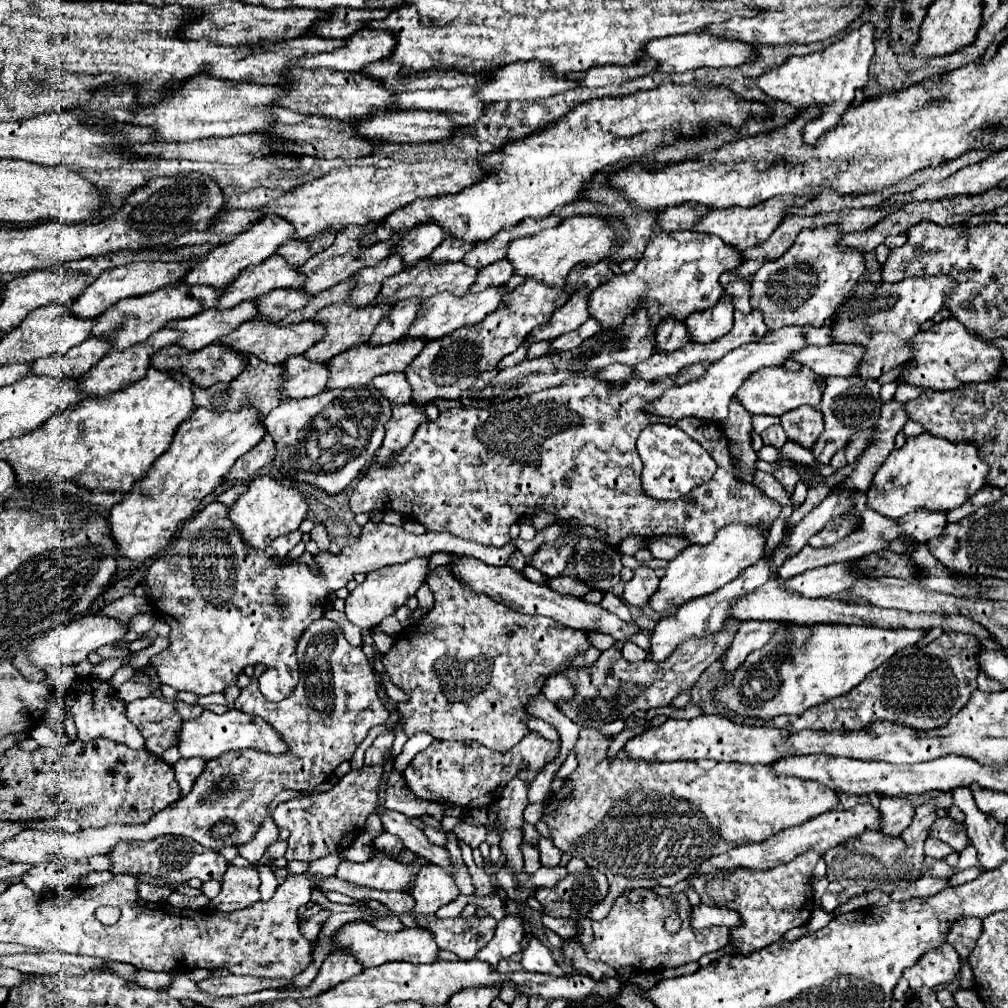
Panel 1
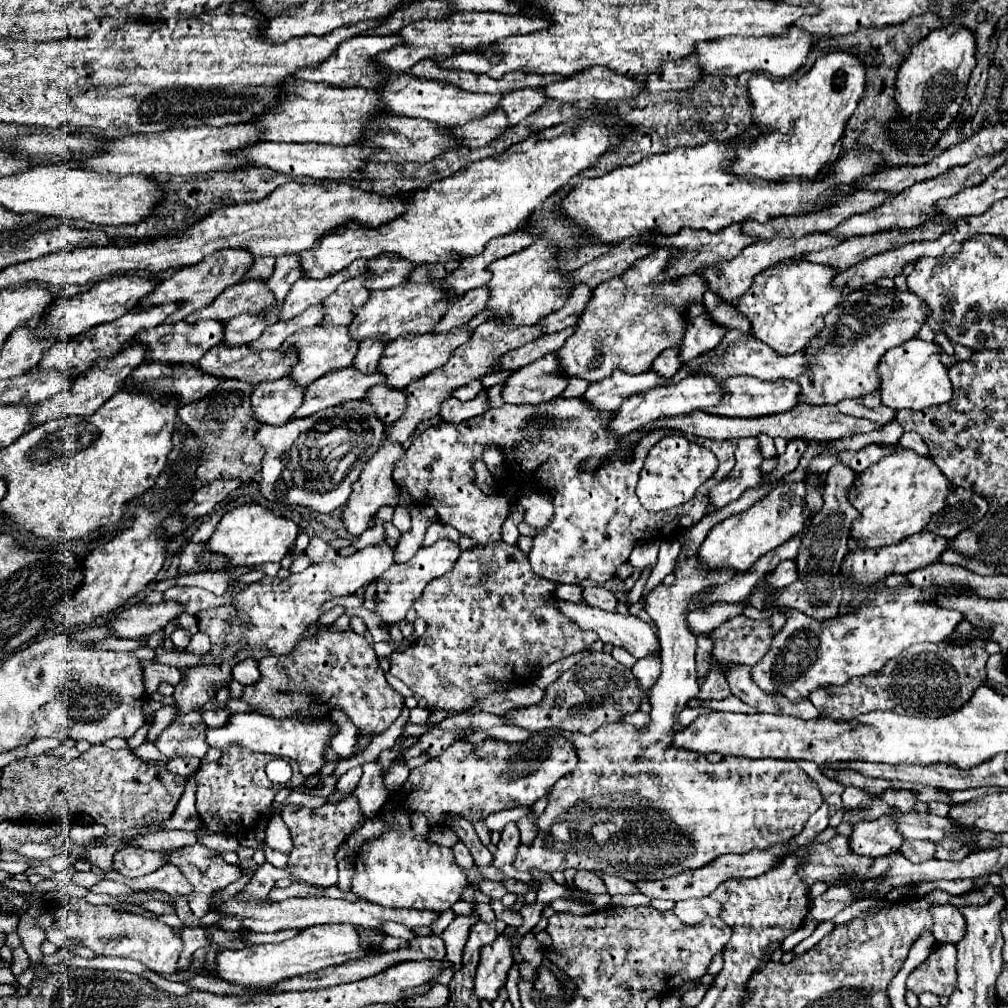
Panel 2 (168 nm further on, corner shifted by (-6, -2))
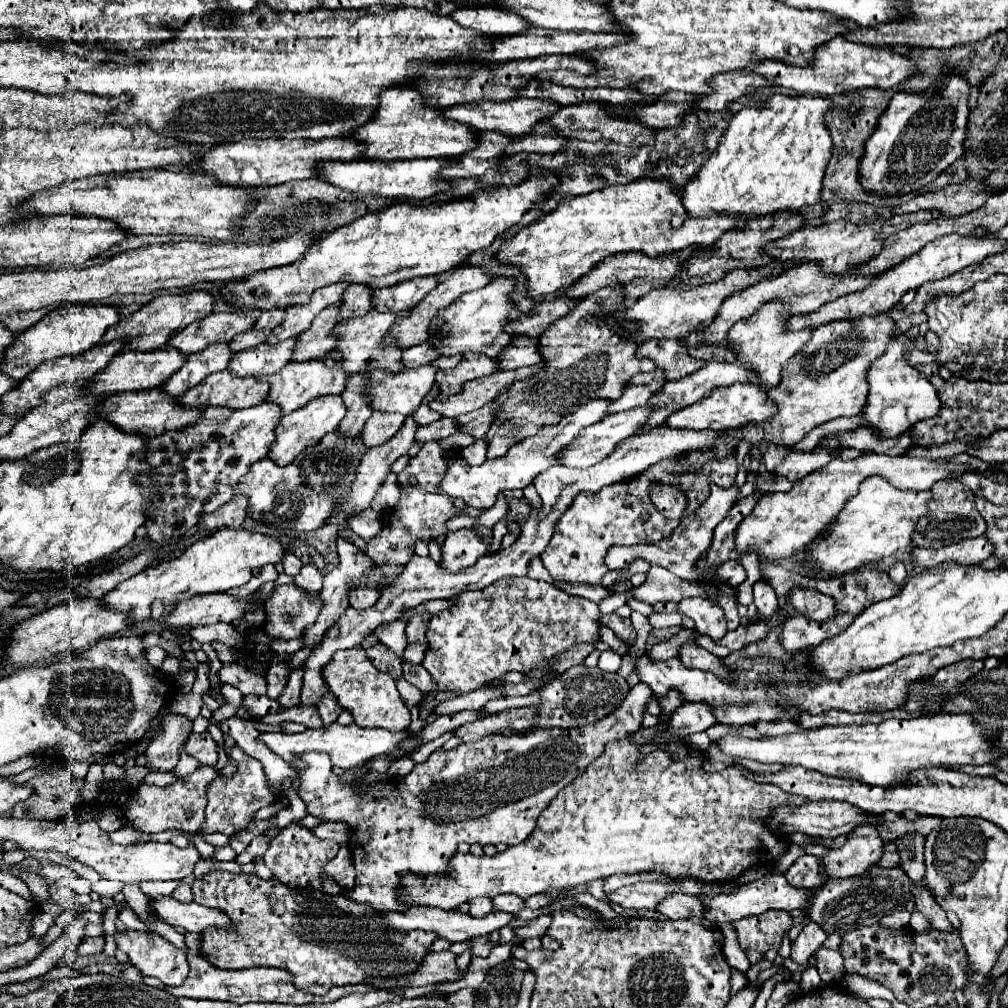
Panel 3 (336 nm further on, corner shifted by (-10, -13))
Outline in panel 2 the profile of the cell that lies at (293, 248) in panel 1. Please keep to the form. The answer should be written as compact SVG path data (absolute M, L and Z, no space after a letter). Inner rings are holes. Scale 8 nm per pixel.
M283 254L275 260L275 272L269 278L269 286L271 290L275 290L275 298L279 298L279 304L283 302L283 298L289 292L289 286L303 278L303 266L301 266L301 258L299 254Z

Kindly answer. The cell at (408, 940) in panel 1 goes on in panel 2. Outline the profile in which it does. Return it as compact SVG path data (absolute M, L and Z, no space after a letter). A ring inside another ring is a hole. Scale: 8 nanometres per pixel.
M311 926L311 930L301 930L295 938L281 944L263 944L263 946L245 946L243 950L223 950L217 954L217 978L241 984L245 988L273 988L275 982L285 980L289 976L303 976L309 972L317 972L329 966L341 966L345 962L353 962L355 958L363 958L369 954L387 954L399 948L405 948L409 942L403 938L385 936L379 948L363 950L359 946L361 936L355 926Z

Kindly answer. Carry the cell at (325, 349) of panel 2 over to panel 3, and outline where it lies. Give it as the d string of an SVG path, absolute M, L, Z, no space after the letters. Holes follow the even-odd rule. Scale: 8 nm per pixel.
M327 359L307 361L303 365L287 363L279 373L257 377L257 381L267 381L269 383L269 395L265 397L265 401L277 403L281 407L283 415L305 407L309 401L313 401L317 397L323 397L323 395L341 395L343 389L345 389L345 379L347 379L347 375L341 369L335 369L335 363L327 361Z

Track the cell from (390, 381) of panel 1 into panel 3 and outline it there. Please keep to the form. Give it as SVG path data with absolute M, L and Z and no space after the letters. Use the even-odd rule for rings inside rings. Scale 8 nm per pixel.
M373 413L363 427L363 443L367 447L377 447L387 443L403 425L405 417L399 413Z

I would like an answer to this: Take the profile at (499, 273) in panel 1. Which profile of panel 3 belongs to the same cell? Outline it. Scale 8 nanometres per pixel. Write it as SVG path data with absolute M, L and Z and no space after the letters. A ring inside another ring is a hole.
M427 341L427 343L411 347L411 349L407 349L407 353L403 353L403 369L417 369L421 365L431 363L433 359L437 359L437 349Z

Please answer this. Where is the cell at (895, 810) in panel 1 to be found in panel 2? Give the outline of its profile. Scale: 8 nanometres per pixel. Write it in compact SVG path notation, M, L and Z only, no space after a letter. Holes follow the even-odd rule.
M881 816L877 820L857 822L851 834L851 848L863 856L889 856L899 850L903 836L897 830L893 816Z

